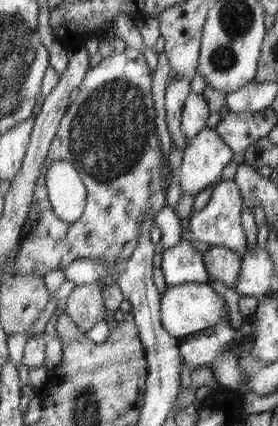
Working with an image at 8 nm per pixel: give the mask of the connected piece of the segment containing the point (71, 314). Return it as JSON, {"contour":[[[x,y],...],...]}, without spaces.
{"contour":[[[78,285],[66,299],[66,308],[60,312],[74,323],[75,329],[85,333],[106,319],[106,310],[103,288],[98,285]]]}

